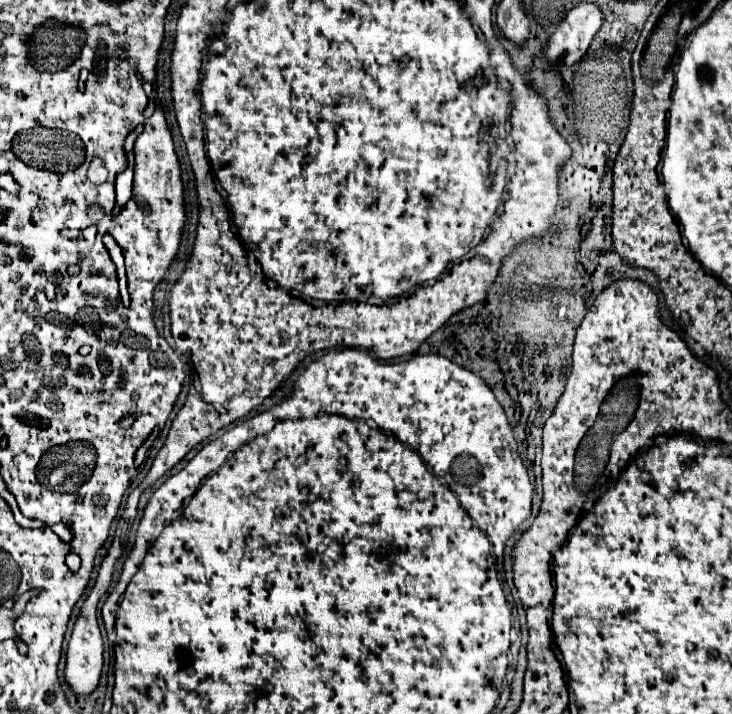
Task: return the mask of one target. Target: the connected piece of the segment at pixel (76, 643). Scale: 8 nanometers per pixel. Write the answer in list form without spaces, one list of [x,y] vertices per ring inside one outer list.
[[[94,582],[92,590],[88,592],[88,596],[84,600],[84,606],[80,610],[80,616],[74,624],[74,630],[72,630],[72,636],[68,642],[68,660],[66,660],[64,676],[66,676],[66,682],[70,684],[70,688],[80,696],[94,692],[94,688],[98,686],[98,680],[100,680],[100,672],[102,672],[102,636],[100,636],[100,628],[98,628],[98,620],[96,620],[96,608],[98,608],[102,594],[104,592],[98,592],[98,582]]]

